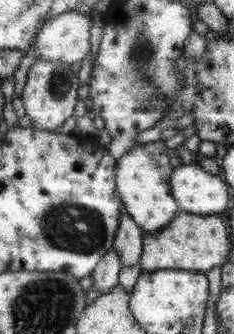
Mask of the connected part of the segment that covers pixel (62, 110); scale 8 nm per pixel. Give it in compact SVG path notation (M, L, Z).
M37 58L27 71L27 81L22 93L25 113L34 124L35 129L59 132L61 124L75 114L82 87L73 66L63 61L48 61Z

